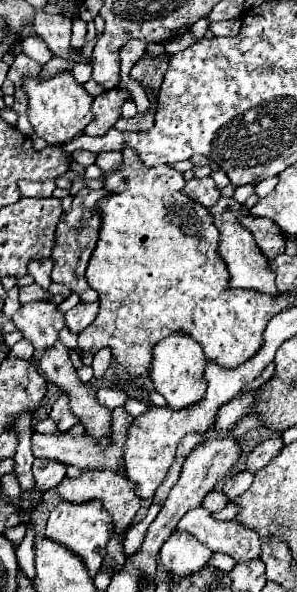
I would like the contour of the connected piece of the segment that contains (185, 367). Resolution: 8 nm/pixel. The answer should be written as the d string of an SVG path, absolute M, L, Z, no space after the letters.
M183 331L171 333L169 337L155 343L155 347L153 347L151 379L155 383L155 389L167 399L167 403L173 409L189 407L191 403L195 403L195 399L203 397L203 391L207 389L207 385L203 383L205 367L207 367L207 357L205 357L203 349L191 335L187 335Z

